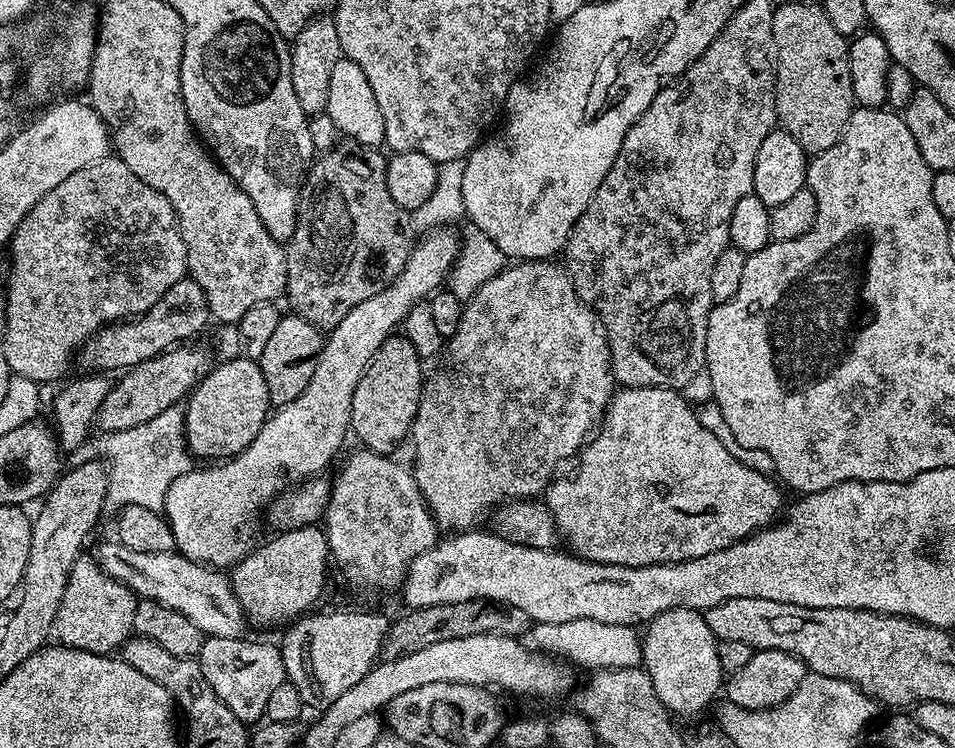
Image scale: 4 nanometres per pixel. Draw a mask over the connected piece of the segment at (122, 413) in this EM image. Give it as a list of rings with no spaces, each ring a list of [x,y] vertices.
[[[200,342],[178,344],[174,348],[169,348],[161,356],[155,356],[138,366],[127,369],[119,377],[121,380],[117,384],[115,381],[109,387],[106,398],[96,414],[95,427],[97,429],[100,427],[99,431],[107,434],[138,426],[150,415],[150,407],[148,408],[144,400],[156,400],[154,408],[158,412],[175,407],[183,401],[192,389],[208,375],[214,364],[211,354],[202,345],[196,343]]]

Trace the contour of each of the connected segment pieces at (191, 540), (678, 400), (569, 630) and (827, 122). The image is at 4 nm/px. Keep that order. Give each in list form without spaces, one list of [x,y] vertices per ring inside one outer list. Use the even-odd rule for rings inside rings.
[[[441,226],[429,231],[425,240],[417,239],[398,278],[374,294],[374,298],[358,302],[358,306],[327,333],[310,386],[306,386],[294,402],[279,405],[269,415],[262,430],[258,430],[258,438],[254,438],[245,452],[239,452],[219,466],[190,470],[166,490],[162,512],[174,534],[175,551],[210,568],[231,569],[252,551],[252,535],[262,509],[289,485],[295,486],[301,480],[323,473],[320,471],[335,458],[344,439],[349,439],[354,390],[358,390],[358,382],[368,363],[375,358],[382,342],[393,335],[395,328],[392,327],[407,318],[416,299],[427,297],[447,281],[462,243],[461,237],[452,231],[451,227]]]
[[[621,387],[608,403],[608,411],[604,413],[604,419],[599,425],[598,431],[587,441],[586,447],[579,453],[579,460],[580,465],[577,466],[576,473],[569,480],[556,478],[548,485],[546,503],[548,509],[552,511],[559,539],[563,543],[565,540],[569,544],[567,547],[581,560],[593,560],[595,564],[617,564],[618,566],[641,568],[651,564],[677,564],[690,558],[702,558],[702,554],[729,548],[730,545],[746,539],[752,533],[759,532],[781,515],[780,492],[776,489],[777,481],[772,476],[764,476],[758,470],[754,470],[743,464],[738,458],[734,458],[734,454],[730,454],[730,450],[726,450],[726,446],[722,446],[722,442],[718,442],[718,438],[714,438],[714,434],[710,434],[710,430],[706,430],[702,426],[702,422],[698,422],[693,405],[689,404],[679,391],[671,388]]]
[[[571,619],[564,623],[535,623],[530,637],[537,647],[550,648],[562,652],[563,656],[587,670],[635,668],[643,659],[641,637],[635,627],[627,624],[596,622],[593,619]]]
[[[784,4],[773,11],[774,47],[776,48],[776,118],[779,127],[788,132],[804,147],[805,153],[815,154],[830,150],[838,142],[848,125],[854,107],[850,62],[848,61],[849,41],[826,18],[823,7],[816,4]]]

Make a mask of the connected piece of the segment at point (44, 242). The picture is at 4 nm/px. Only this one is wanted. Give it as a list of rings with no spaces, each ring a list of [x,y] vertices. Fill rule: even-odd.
[[[105,158],[97,164],[91,164],[70,174],[70,178],[62,178],[62,182],[58,182],[58,186],[54,186],[54,190],[50,190],[22,218],[22,222],[12,233],[6,251],[8,251],[8,305],[4,308],[2,347],[6,350],[9,373],[25,376],[37,382],[56,380],[64,375],[67,377],[68,363],[71,360],[73,363],[74,357],[87,344],[89,338],[96,335],[99,328],[139,316],[140,313],[150,310],[150,306],[154,306],[154,302],[158,302],[158,298],[162,298],[162,294],[166,294],[166,290],[170,290],[174,282],[185,279],[188,270],[186,246],[170,202],[158,190],[146,186],[146,182],[142,182],[142,178],[138,178],[134,170],[130,170],[130,166],[126,166],[126,162],[122,162],[119,158]]]

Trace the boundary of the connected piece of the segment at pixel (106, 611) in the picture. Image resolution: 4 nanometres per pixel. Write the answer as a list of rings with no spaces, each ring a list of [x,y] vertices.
[[[81,558],[70,570],[62,606],[58,606],[54,636],[63,647],[93,652],[99,656],[115,653],[133,635],[134,610],[138,597],[124,584],[111,580],[92,558]]]

